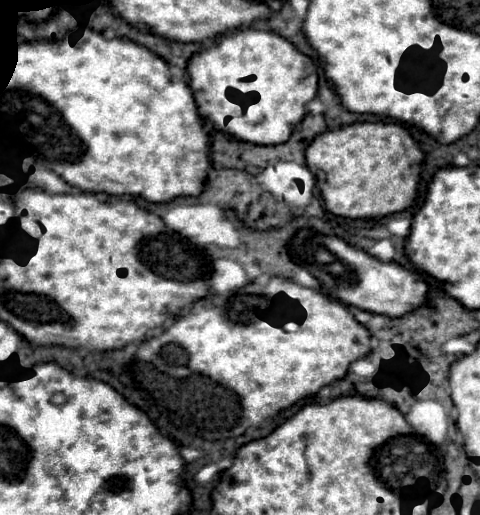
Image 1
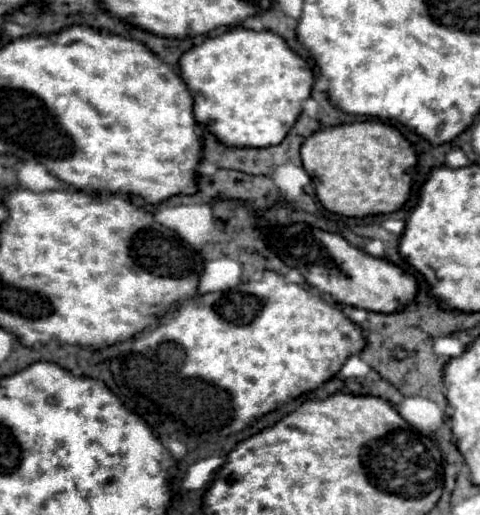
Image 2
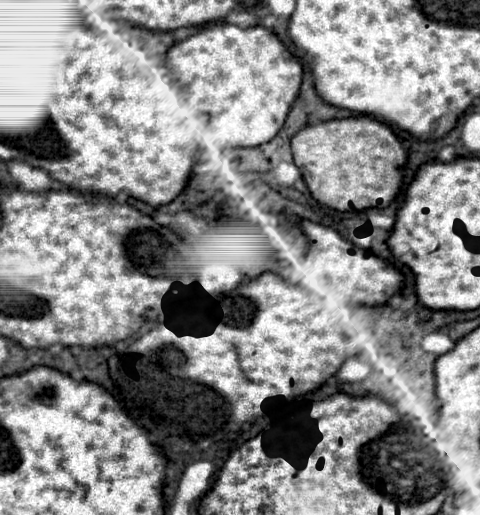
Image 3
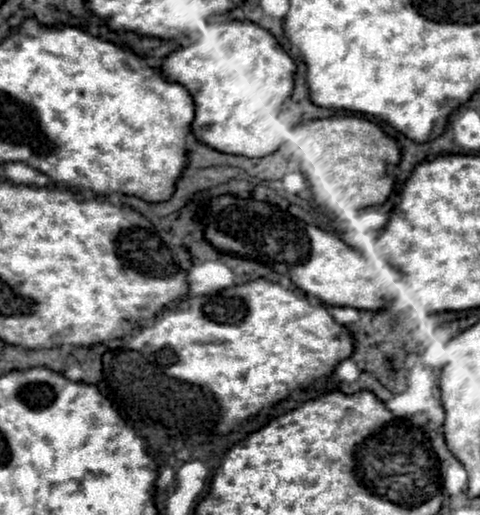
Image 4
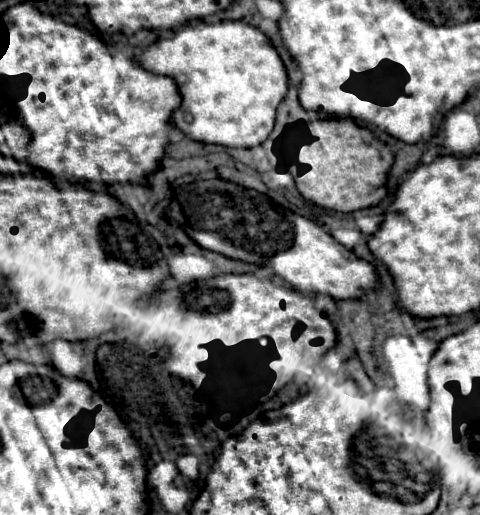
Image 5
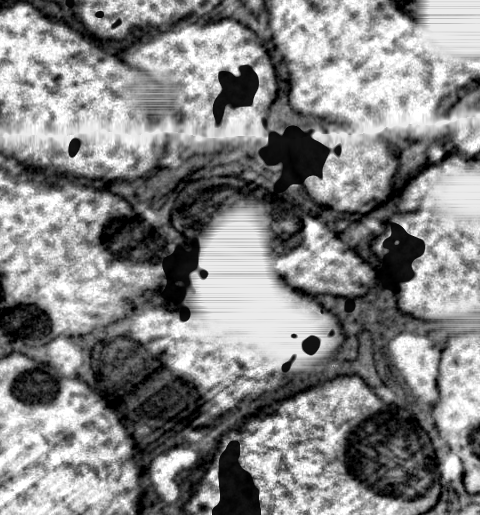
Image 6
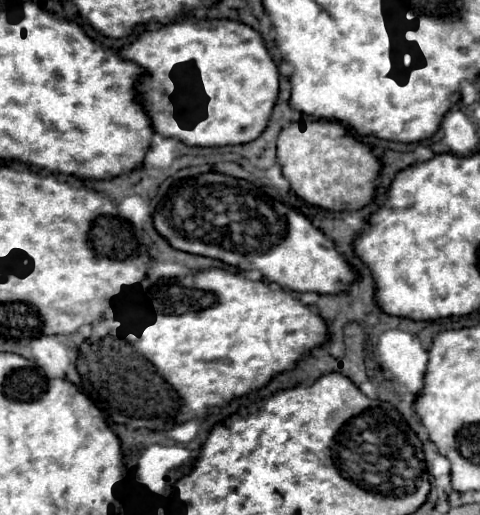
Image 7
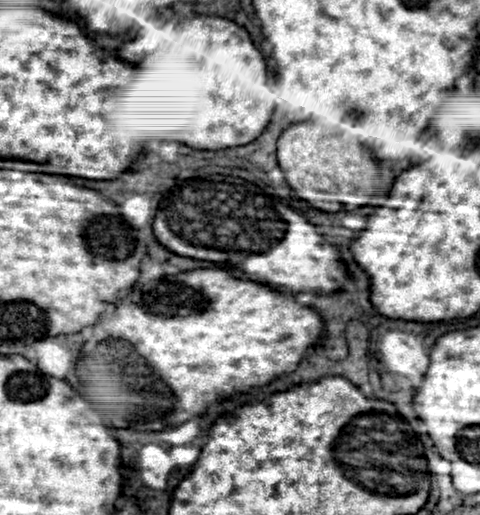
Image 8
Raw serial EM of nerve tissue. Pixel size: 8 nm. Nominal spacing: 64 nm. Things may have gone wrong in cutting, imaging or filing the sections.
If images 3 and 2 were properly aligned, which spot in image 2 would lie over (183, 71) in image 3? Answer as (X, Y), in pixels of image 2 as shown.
(188, 74)

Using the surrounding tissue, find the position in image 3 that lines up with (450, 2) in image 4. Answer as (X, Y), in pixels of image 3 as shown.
(450, 4)

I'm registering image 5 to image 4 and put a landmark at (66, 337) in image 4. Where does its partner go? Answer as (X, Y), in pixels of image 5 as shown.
(67, 333)

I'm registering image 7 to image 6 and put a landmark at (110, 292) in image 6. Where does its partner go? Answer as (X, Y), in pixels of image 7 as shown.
(102, 292)

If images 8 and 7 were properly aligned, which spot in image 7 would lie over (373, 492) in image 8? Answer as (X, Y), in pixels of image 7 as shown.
(367, 490)

